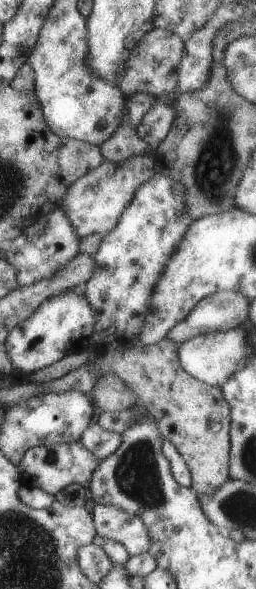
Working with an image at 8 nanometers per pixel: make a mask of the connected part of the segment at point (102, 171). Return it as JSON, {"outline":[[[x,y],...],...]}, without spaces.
{"outline":[[[151,150],[151,154],[132,156],[121,163],[103,159],[96,169],[91,169],[86,175],[78,178],[66,190],[61,207],[64,208],[72,227],[81,239],[93,234],[107,236],[107,233],[119,224],[119,219],[127,205],[131,204],[136,190],[155,173],[152,168],[153,153],[154,150]]]}

